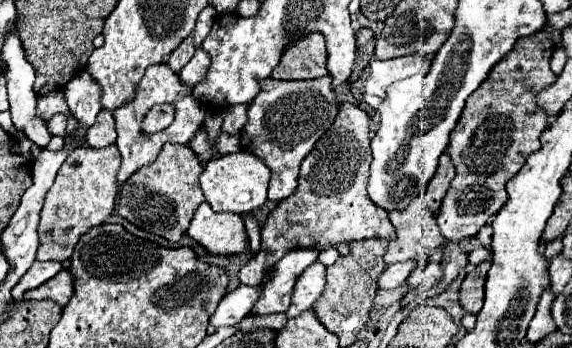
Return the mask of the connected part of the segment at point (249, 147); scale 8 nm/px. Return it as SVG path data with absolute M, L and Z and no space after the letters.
M330 75L310 81L276 81L268 77L262 81L254 101L248 103L248 123L240 133L240 149L260 157L272 171L268 199L282 201L294 193L302 159L334 123L338 103L334 91L330 89L330 81Z

